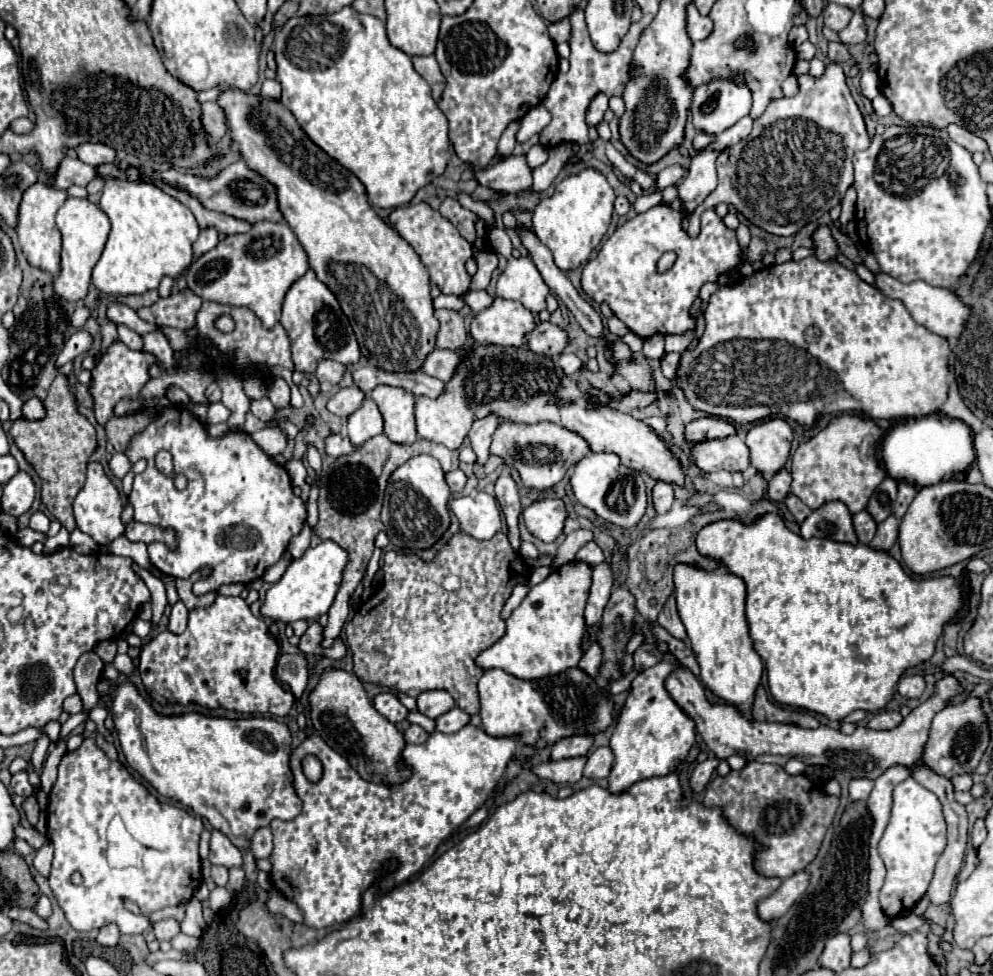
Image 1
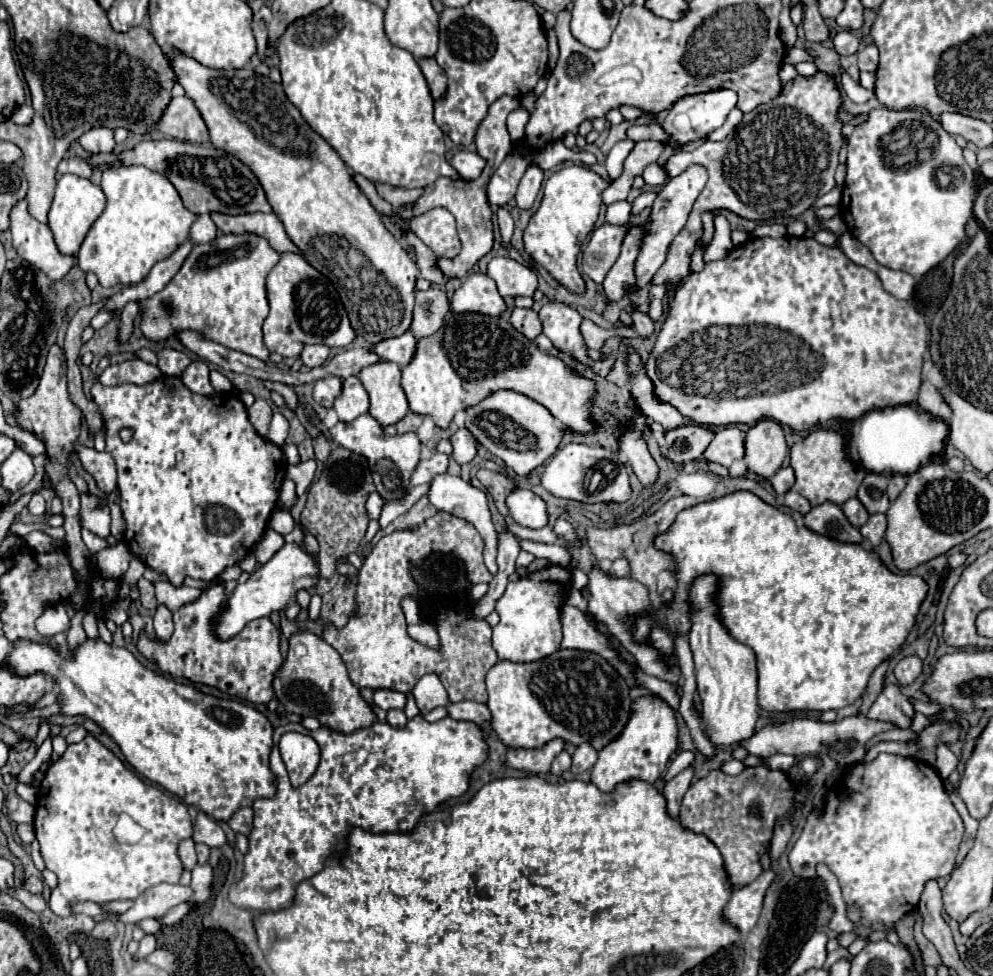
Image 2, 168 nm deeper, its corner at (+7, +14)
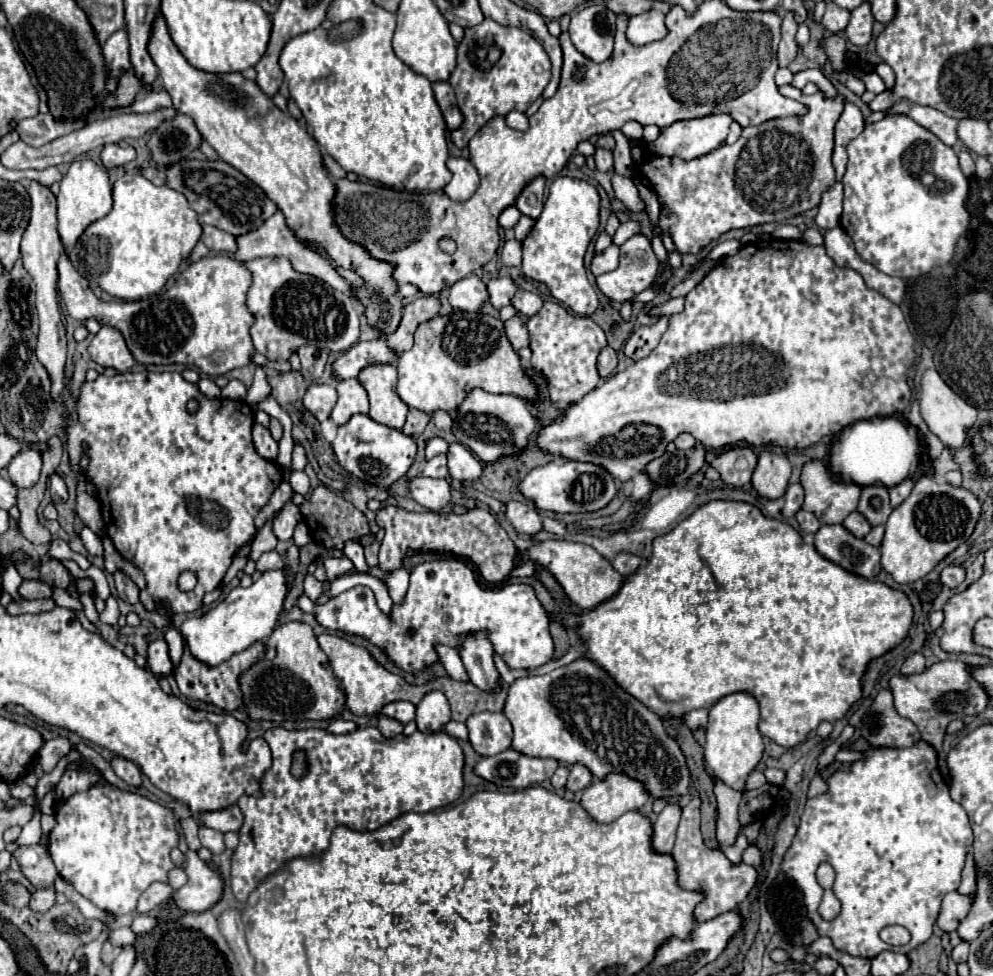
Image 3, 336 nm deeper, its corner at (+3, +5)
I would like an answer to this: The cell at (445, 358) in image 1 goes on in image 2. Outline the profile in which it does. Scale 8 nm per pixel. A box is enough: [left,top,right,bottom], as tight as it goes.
[373,332,419,368]

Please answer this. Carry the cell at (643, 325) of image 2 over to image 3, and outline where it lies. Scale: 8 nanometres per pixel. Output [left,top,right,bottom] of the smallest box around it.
[597,235,659,301]

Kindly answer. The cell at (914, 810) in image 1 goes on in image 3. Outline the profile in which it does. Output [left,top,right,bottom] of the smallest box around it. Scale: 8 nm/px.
[781,739,973,959]

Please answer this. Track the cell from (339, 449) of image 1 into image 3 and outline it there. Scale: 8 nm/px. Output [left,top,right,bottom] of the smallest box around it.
[331,413,417,487]

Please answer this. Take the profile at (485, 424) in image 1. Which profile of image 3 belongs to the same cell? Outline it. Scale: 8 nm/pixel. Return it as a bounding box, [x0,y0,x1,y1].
[447,443,481,481]

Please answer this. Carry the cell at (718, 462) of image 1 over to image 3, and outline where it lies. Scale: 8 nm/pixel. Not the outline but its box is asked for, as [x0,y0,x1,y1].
[711,447,757,487]

